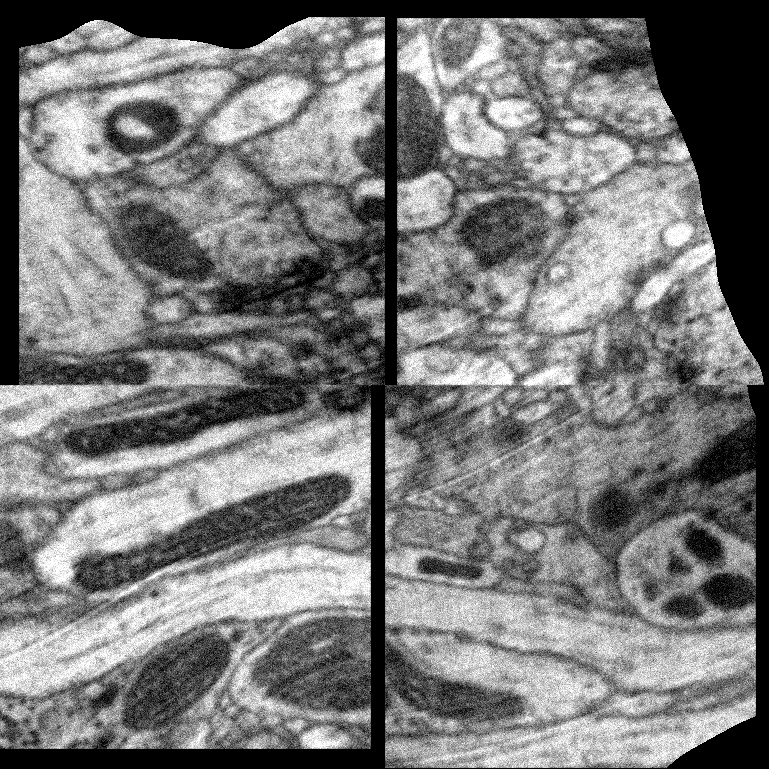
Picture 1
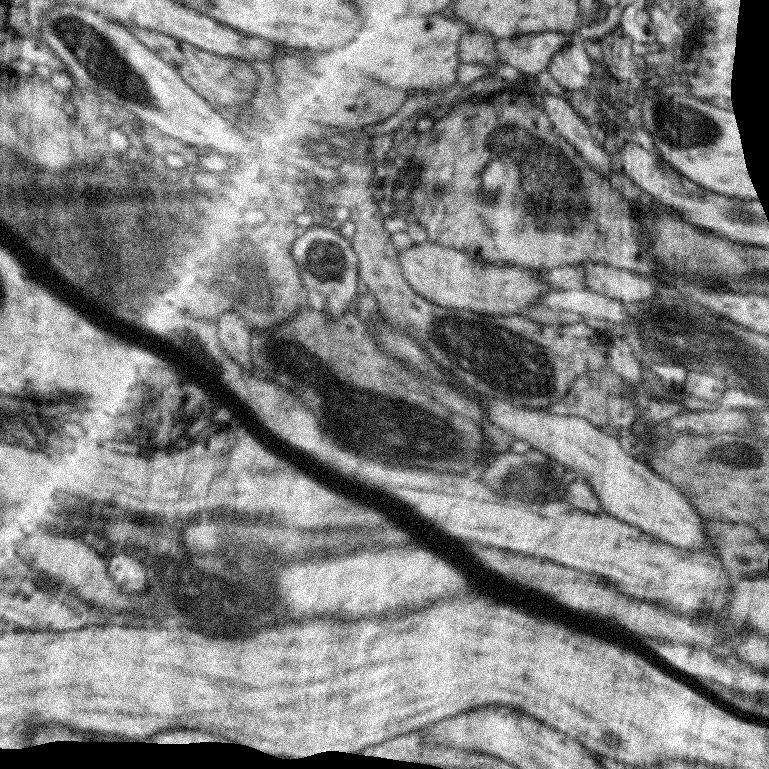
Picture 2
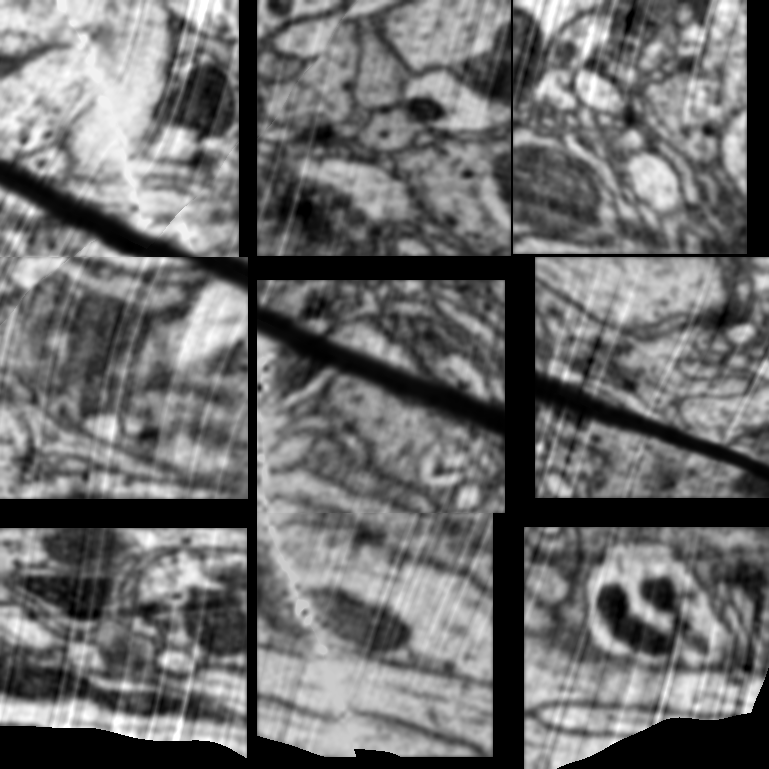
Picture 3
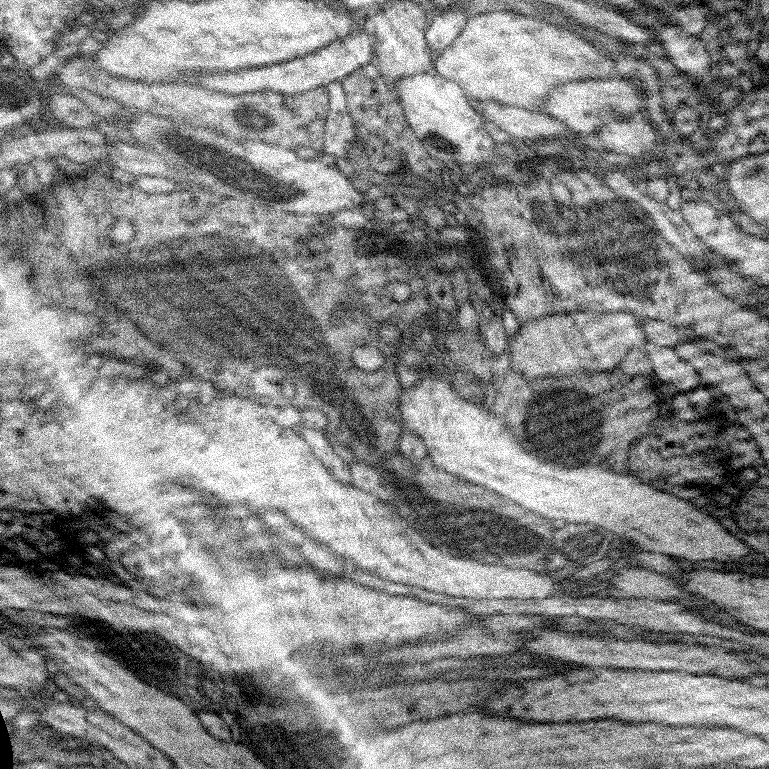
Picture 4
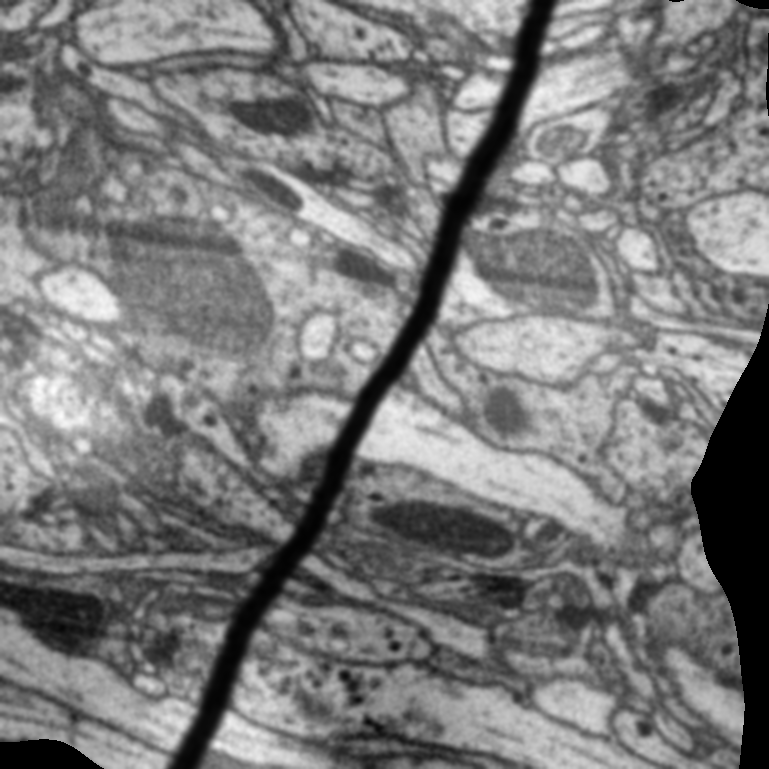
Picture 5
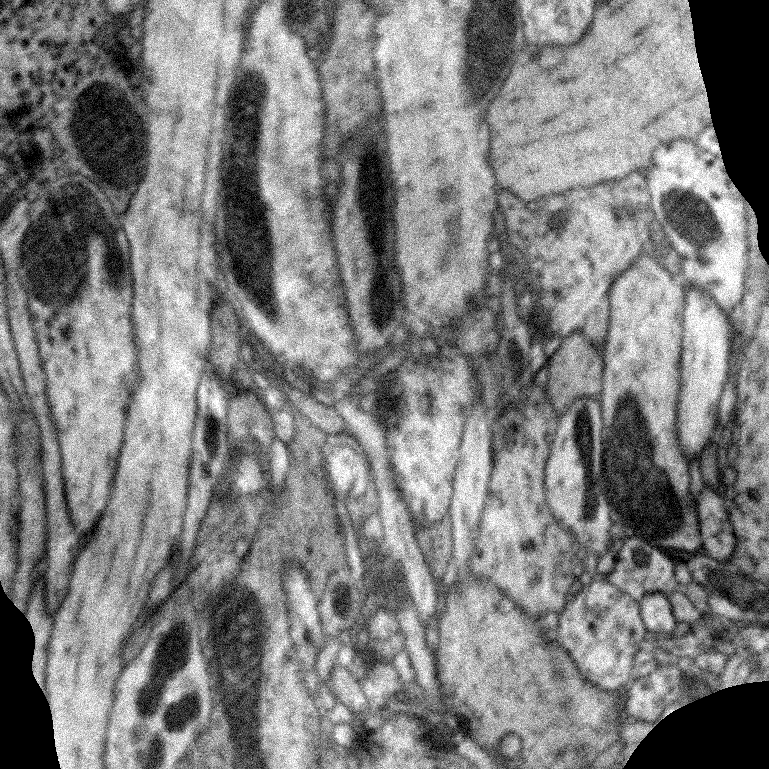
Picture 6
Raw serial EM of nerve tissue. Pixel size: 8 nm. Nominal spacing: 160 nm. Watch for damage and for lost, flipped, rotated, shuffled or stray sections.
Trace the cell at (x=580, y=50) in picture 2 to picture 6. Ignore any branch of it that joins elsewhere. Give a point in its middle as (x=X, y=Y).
(x=655, y=607)

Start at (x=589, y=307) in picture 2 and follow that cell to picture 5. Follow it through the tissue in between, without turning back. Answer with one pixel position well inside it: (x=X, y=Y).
(x=653, y=389)

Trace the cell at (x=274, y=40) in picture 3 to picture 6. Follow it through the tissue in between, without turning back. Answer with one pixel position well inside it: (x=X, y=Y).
(x=705, y=363)

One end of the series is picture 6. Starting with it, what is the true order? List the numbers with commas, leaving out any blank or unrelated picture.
6, 1, 3, 5, 4, 2

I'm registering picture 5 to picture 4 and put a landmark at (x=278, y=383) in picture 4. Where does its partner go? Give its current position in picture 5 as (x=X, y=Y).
(x=246, y=404)

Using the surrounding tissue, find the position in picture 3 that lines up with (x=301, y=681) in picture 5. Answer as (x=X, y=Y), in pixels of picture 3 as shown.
(x=353, y=596)

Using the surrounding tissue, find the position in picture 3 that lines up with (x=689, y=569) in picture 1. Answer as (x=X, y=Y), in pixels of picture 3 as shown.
(x=663, y=600)

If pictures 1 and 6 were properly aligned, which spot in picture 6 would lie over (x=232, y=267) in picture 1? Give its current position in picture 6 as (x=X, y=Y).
(x=562, y=246)

